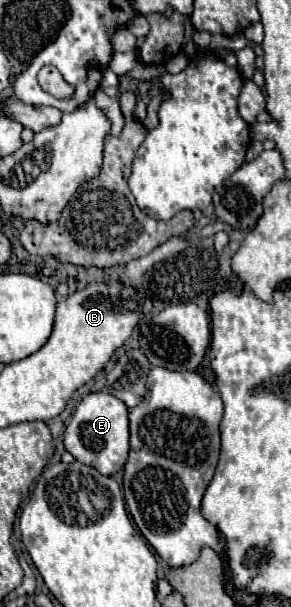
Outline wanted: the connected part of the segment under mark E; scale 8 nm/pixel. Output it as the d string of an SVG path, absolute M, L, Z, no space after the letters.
M91 392L87 394L69 426L65 428L65 438L63 438L65 450L81 464L93 466L99 474L105 476L113 476L115 472L119 472L127 460L129 454L129 420L127 420L127 406L117 400L115 396L107 394L107 392Z

